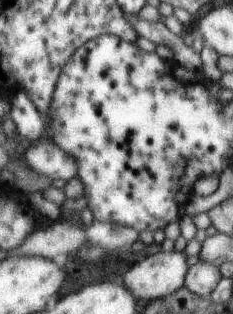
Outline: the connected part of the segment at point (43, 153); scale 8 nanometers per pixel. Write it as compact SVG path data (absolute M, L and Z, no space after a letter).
M49 138L40 140L37 146L31 146L26 150L27 164L39 174L47 176L51 180L71 180L77 177L77 162L73 154L61 150L55 142Z

